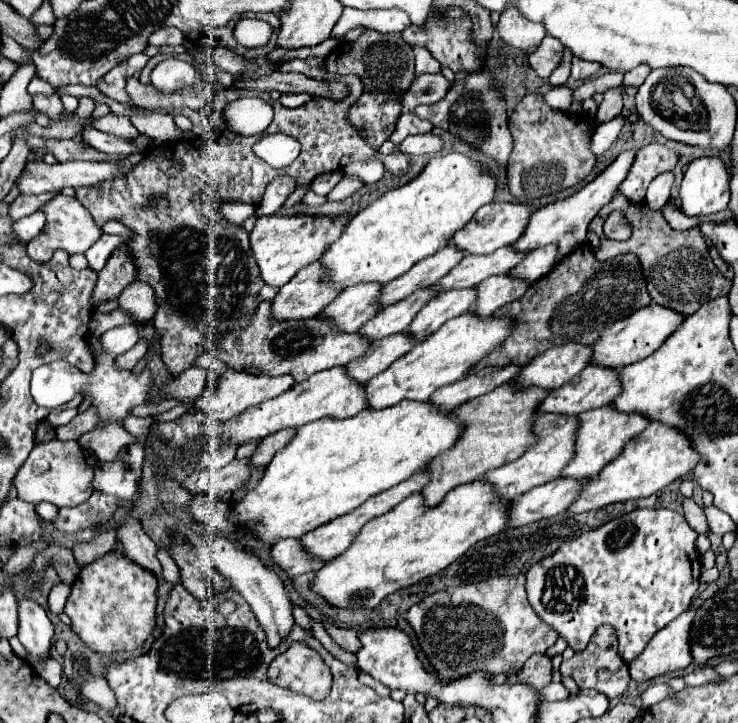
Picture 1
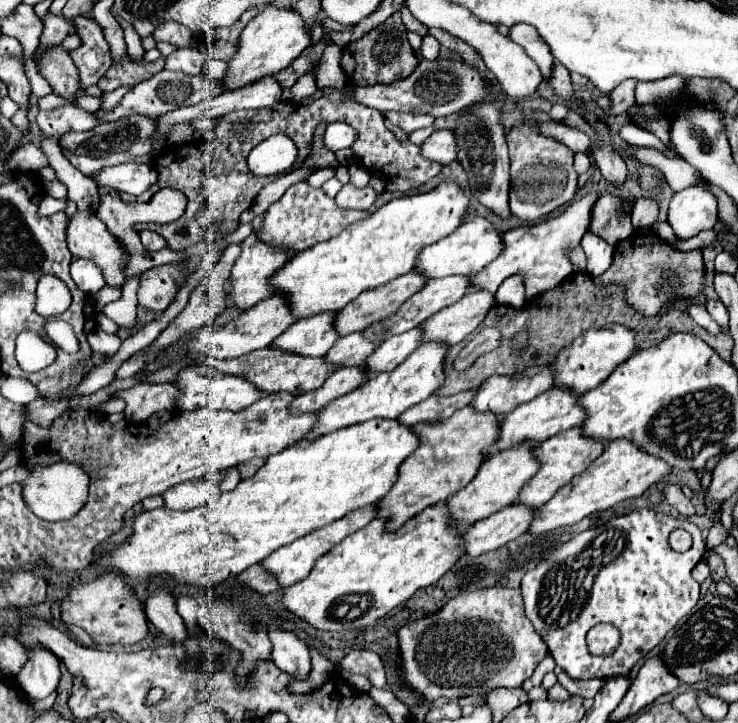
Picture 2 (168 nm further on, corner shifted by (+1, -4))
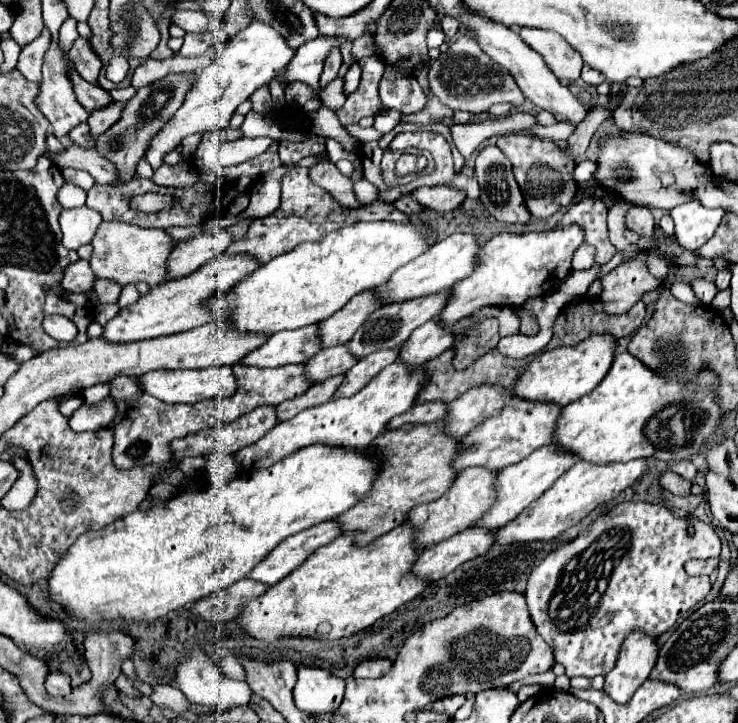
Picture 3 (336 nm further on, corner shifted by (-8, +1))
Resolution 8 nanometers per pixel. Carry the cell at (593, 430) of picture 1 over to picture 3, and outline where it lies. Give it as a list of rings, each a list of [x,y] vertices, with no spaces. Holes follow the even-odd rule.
[[[546,445],[546,447],[536,449],[536,453],[528,455],[524,461],[520,461],[520,465],[510,465],[508,469],[502,469],[500,475],[496,477],[496,501],[494,501],[494,505],[484,513],[484,517],[474,521],[472,527],[482,527],[482,529],[492,531],[492,529],[506,525],[516,515],[520,515],[532,501],[536,501],[548,487],[552,487],[552,483],[564,471],[568,471],[574,463],[578,463],[576,457],[564,457],[564,453],[556,453],[556,449],[552,449],[552,445]]]

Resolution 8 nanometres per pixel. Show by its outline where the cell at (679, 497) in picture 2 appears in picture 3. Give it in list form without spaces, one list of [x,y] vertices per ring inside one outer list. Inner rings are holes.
[[[664,471],[660,475],[660,485],[670,491],[672,495],[688,495],[690,493],[690,481],[682,479],[680,475],[672,473],[672,471]]]

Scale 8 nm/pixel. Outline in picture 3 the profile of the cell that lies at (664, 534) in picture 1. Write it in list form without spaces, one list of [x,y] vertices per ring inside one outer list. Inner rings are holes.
[[[624,501],[608,515],[598,517],[580,535],[560,545],[556,551],[530,573],[528,589],[524,593],[530,607],[530,617],[536,621],[536,631],[554,651],[556,663],[566,667],[568,677],[606,675],[616,665],[620,641],[632,631],[642,629],[652,637],[668,631],[686,611],[702,601],[710,591],[708,577],[690,577],[684,571],[688,559],[710,559],[720,555],[720,539],[714,529],[694,519],[694,535],[688,533],[688,521],[676,519],[666,507]]]

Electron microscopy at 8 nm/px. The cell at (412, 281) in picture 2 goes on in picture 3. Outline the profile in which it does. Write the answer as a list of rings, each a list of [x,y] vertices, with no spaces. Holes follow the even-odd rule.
[[[374,291],[354,295],[340,311],[336,311],[332,317],[318,323],[320,345],[326,349],[326,347],[348,343],[352,339],[352,335],[356,333],[356,329],[378,307],[382,307],[382,305],[376,301]]]

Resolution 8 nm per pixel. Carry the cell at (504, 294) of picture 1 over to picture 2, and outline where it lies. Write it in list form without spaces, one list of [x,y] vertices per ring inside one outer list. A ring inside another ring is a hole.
[[[473,290],[459,302],[447,306],[447,310],[423,322],[423,340],[447,342],[453,346],[477,330],[493,306],[495,296],[489,290]]]

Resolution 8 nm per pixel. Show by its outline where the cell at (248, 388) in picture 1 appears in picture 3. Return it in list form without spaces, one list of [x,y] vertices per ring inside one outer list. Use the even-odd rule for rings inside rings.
[[[206,367],[206,369],[178,369],[178,371],[150,371],[138,377],[138,387],[164,401],[164,403],[194,403],[212,397],[230,397],[236,391],[232,367]]]

